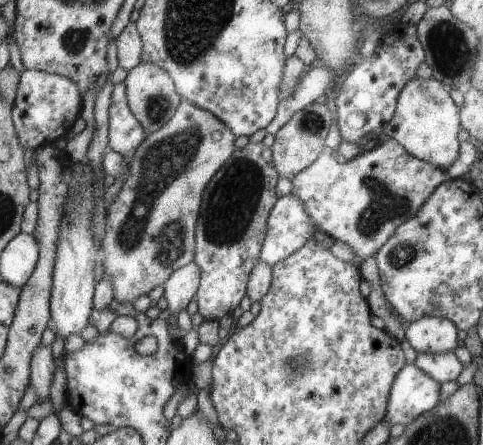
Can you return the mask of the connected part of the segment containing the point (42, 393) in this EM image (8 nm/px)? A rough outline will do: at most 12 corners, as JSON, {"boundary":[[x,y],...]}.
{"boundary":[[37,344],[30,362],[30,385],[37,404],[49,398],[55,370],[50,346]]}

